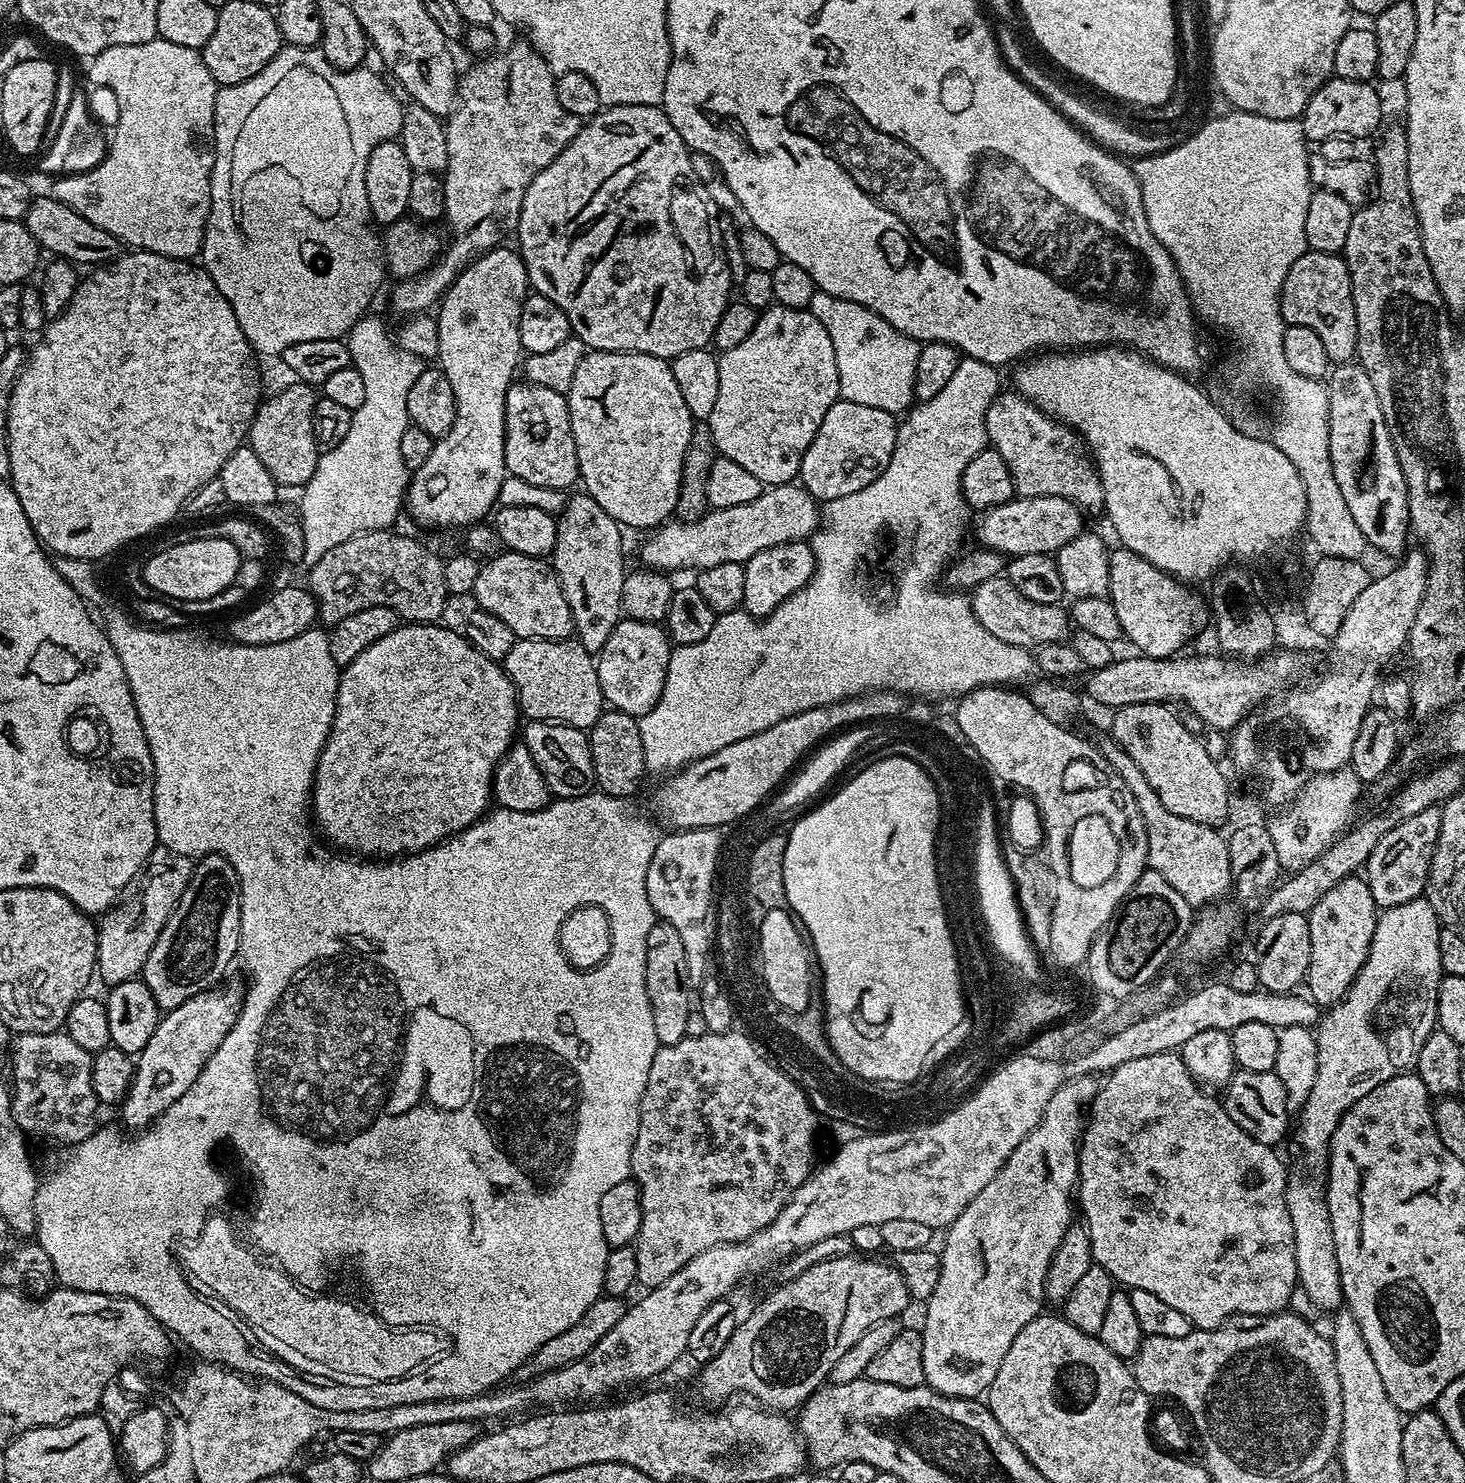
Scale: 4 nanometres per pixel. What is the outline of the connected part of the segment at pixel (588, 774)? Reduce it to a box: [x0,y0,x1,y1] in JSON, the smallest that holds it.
[522,720,597,800]

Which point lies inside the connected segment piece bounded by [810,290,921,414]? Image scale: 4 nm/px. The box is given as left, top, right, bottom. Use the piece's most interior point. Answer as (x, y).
(876, 363)

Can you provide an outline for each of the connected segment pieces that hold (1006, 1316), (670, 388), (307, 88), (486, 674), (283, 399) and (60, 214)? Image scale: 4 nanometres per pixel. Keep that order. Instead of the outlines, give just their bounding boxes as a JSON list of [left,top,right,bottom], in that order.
[[922,1074,1101,1400],[566,350,694,530],[200,47,403,357],[310,622,522,858],[247,382,321,489],[26,194,122,266]]

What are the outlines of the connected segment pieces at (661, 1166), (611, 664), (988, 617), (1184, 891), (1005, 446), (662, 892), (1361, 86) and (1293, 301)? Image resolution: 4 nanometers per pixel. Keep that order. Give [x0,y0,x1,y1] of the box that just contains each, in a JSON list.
[[631,1030,818,1289],[596,619,672,718],[970,575,1070,650],[1102,742,1233,910],[986,390,1104,512],[646,828,720,985],[1304,76,1384,142],[1280,251,1358,365]]

